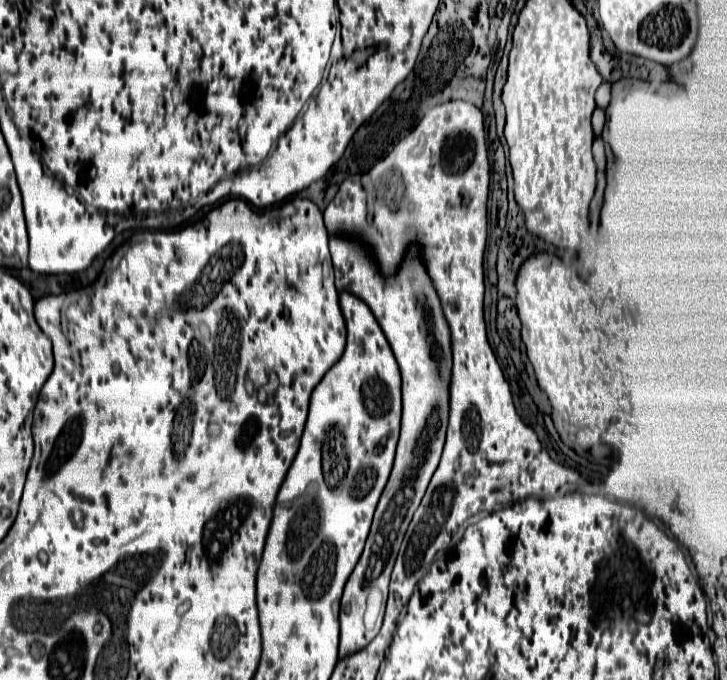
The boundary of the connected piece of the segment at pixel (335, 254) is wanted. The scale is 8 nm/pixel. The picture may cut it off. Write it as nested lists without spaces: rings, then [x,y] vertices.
[[[331,237],[329,241],[333,267],[335,267],[335,287],[339,291],[351,291],[363,299],[373,311],[377,323],[381,325],[395,359],[399,363],[403,379],[403,419],[401,419],[401,437],[397,443],[395,465],[391,477],[385,485],[385,491],[379,499],[371,533],[367,537],[365,549],[359,563],[355,565],[341,599],[341,643],[339,657],[359,651],[369,643],[377,629],[367,629],[365,611],[367,597],[371,589],[387,593],[389,575],[399,551],[399,545],[405,537],[405,531],[411,523],[415,509],[419,507],[431,475],[437,469],[441,459],[445,431],[449,421],[449,369],[451,369],[451,343],[445,317],[441,315],[437,293],[433,291],[431,279],[419,259],[419,247],[409,247],[407,257],[393,277],[383,277],[363,243],[345,237]]]

